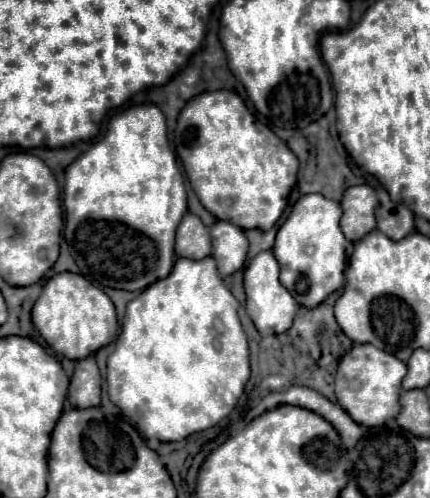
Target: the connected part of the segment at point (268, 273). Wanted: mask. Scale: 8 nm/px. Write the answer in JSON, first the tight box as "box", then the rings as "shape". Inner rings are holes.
{"box":[244,252,298,336],"shape":[[[260,252],[244,270],[244,290],[246,290],[246,312],[252,318],[256,330],[262,336],[268,334],[282,334],[292,326],[292,318],[294,312],[298,308],[298,304],[294,302],[294,298],[290,298],[290,292],[278,282],[278,274],[280,274],[280,266],[274,258],[272,252]]]}

